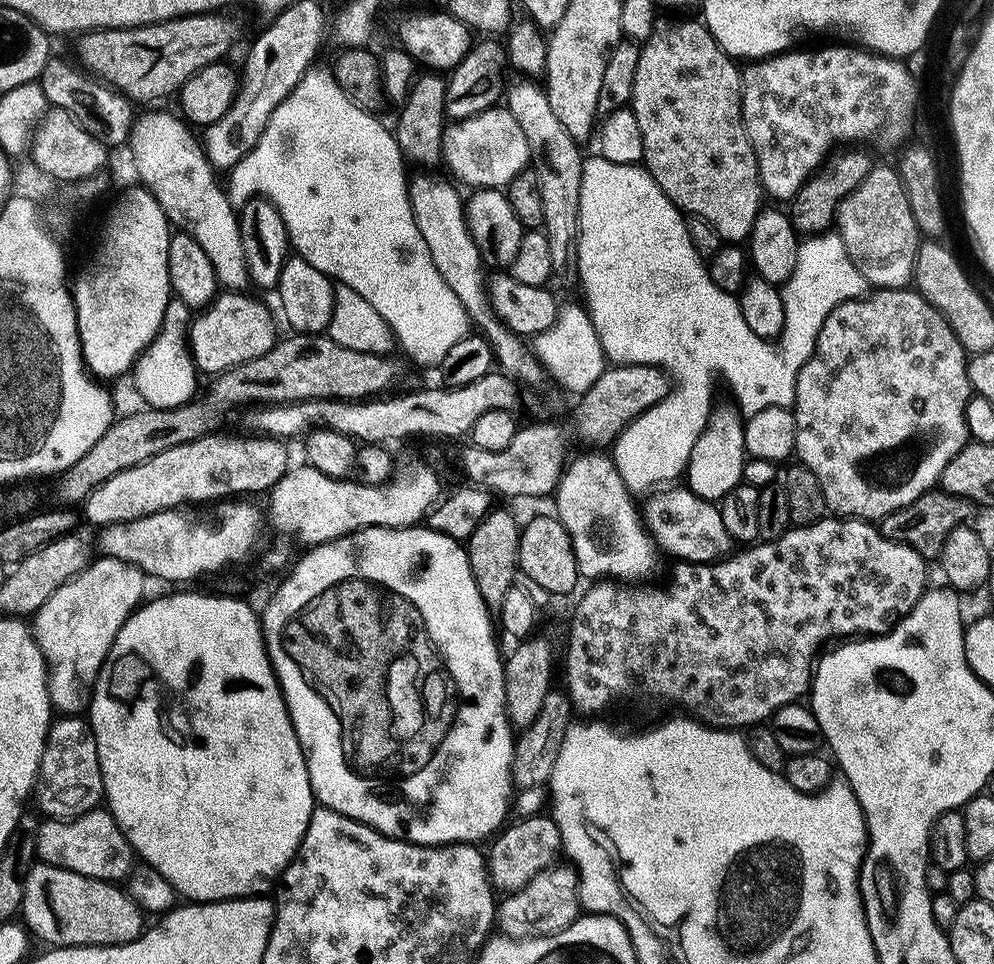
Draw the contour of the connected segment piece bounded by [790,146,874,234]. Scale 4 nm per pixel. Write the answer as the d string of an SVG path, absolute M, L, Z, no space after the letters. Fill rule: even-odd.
M848 146L843 150L833 151L832 155L825 160L823 168L809 178L806 186L802 186L802 190L790 204L792 224L797 232L824 234L831 229L828 228L831 224L833 227L837 223L842 202L854 190L858 190L858 186L862 186L862 182L874 167L871 154L864 151L868 150L860 146Z

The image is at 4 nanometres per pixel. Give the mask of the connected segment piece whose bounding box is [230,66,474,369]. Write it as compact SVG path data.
M313 67L312 71L305 74L300 85L278 106L270 126L266 126L266 134L262 134L262 142L258 142L256 149L239 166L232 169L230 173L230 179L232 179L230 199L236 206L253 203L257 198L263 198L267 203L274 205L282 214L282 222L286 222L288 238L294 242L295 251L300 258L308 262L310 266L314 266L316 270L320 270L322 274L328 276L337 285L354 290L354 294L362 294L362 298L366 298L366 302L370 302L370 306L374 306L374 310L378 310L378 314L382 314L382 318L391 326L399 351L404 351L418 367L439 369L444 363L446 354L450 354L450 350L454 350L454 346L458 346L458 342L462 342L467 336L473 335L474 325L463 308L462 302L454 294L454 290L446 284L446 279L442 278L442 274L439 273L434 258L431 257L430 248L418 228L409 196L410 176L404 173L406 157L400 151L395 135L382 121L376 120L380 118L367 112L365 108L357 106L344 93L342 86L338 86L335 75L329 69L327 72L326 69L320 67Z

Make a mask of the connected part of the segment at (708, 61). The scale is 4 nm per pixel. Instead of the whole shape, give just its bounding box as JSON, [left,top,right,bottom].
[630,19,766,245]

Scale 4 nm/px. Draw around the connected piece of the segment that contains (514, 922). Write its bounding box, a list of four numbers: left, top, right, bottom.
[498,866,582,938]

